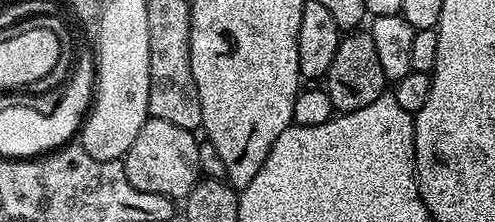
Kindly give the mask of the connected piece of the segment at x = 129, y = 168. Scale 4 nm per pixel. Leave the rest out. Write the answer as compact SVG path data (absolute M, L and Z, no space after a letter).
M149 118L139 128L135 144L125 153L127 180L143 192L155 192L174 200L183 200L202 177L199 168L199 138L192 130L167 124L167 120Z

